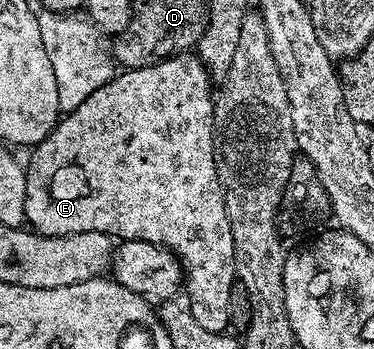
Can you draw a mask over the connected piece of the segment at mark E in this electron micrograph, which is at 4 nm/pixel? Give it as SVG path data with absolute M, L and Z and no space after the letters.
M192 54L172 56L169 60L163 60L145 68L130 68L113 75L112 79L107 80L101 88L94 90L94 94L90 94L90 98L82 102L82 106L78 106L72 112L63 113L53 126L52 133L31 149L32 157L26 160L24 173L26 178L24 219L27 227L33 232L40 233L41 236L77 236L83 232L101 232L107 236L119 238L121 241L141 240L169 248L182 265L182 272L186 277L186 292L188 288L188 296L192 299L190 311L194 322L207 332L224 332L229 327L230 288L237 279L234 238L230 234L230 222L224 205L224 191L220 189L218 174L214 166L213 103L213 81L204 69L204 63Z

